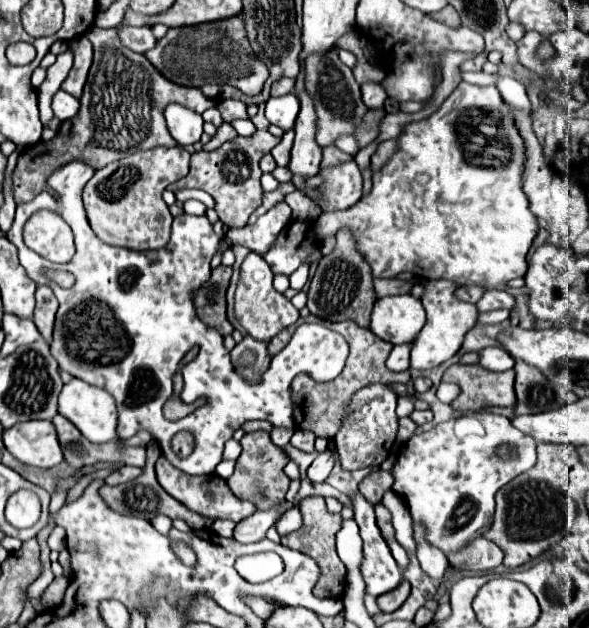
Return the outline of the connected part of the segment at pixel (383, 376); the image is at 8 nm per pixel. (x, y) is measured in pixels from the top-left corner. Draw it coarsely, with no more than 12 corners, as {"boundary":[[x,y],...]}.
{"boundary":[[351,320],[331,328],[351,354],[333,382],[291,382],[295,426],[331,440],[355,390],[407,384],[393,348]]}

